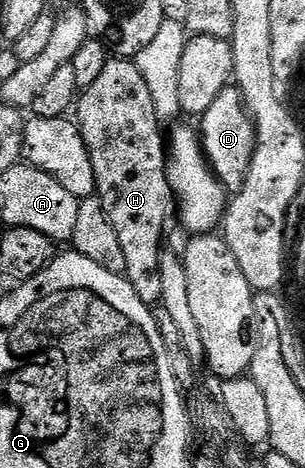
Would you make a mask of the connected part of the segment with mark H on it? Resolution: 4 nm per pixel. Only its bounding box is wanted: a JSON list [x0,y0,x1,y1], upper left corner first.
[74,59,178,306]

